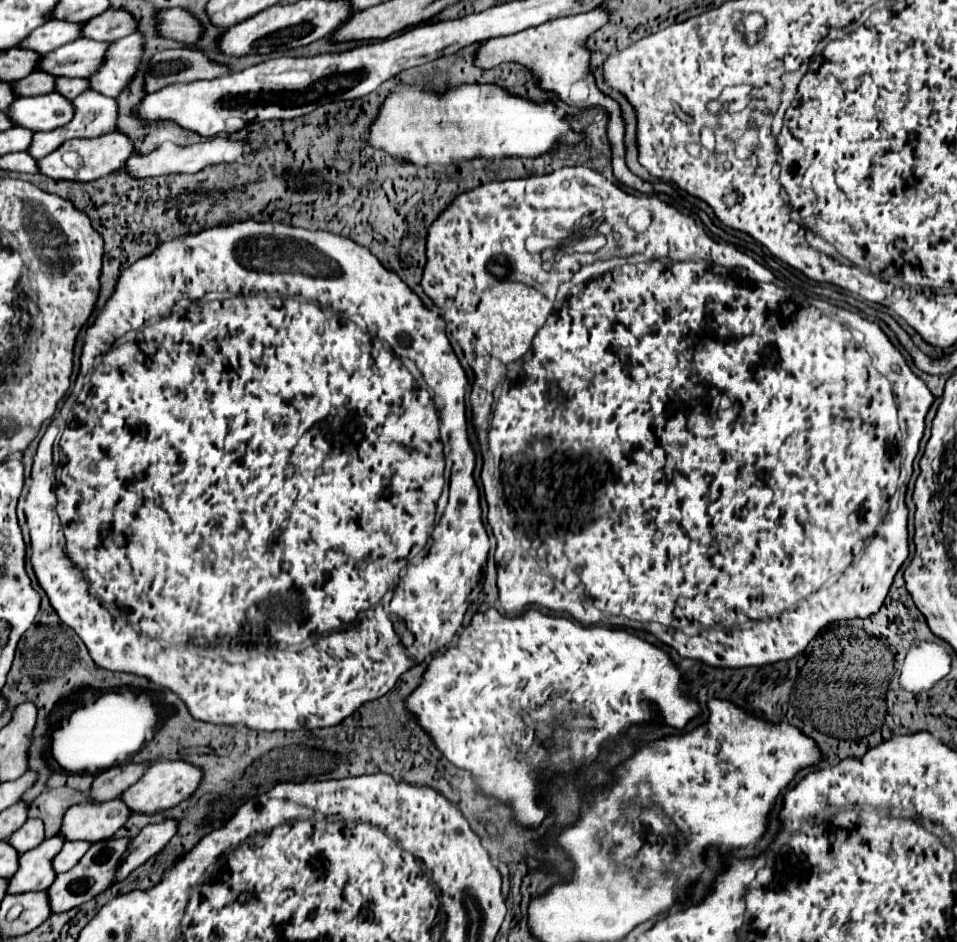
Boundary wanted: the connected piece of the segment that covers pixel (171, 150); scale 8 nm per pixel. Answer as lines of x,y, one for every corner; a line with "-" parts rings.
221,136
221,138
211,138
199,144
191,144
191,146
177,146
171,142
161,144
157,150
153,150
151,154
131,154
131,158
125,162
123,170
129,178
155,178
155,176
169,176
169,174
197,174
199,170
203,170
205,166
213,166
213,164
227,164
227,162
235,162
237,158
241,158
247,152
247,142
235,140
231,142
229,136

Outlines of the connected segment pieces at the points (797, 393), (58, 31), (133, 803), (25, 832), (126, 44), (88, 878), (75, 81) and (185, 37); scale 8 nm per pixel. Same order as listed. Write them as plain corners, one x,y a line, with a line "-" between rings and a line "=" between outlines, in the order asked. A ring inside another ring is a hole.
585,166
559,168
559,170
555,170
551,174
543,174
543,176
527,176
527,178
517,178
517,180
487,182
483,186
477,186
477,188
471,188
471,190
459,194
451,202
451,206
447,210
443,210
443,214
439,214
439,218
435,218
435,222
427,228
427,262
425,262
425,268
423,268
421,286
425,290
425,294
435,302
435,306
441,312
441,316
449,324
451,332
448,332
447,336
461,365
466,364
473,368
474,381
470,394
472,421
480,446
489,444
489,452
493,456
493,464
491,464
491,468
487,468
489,472
483,470
481,479
483,488
485,488
485,498
489,506
487,521
489,526
491,526
491,530
493,530
493,536
497,538
497,552
495,552
497,570
499,570
497,586
499,586
499,600
501,600
501,606
505,608
505,612
513,614
513,612
521,612
529,604
539,604
543,608
555,610
555,612
559,612
559,610
569,612
575,620
579,620
583,624
597,624
597,622
601,622
601,624
625,626
625,628
643,628
643,626
647,626
647,630
651,630
651,624
657,622
657,624
661,624
665,628
673,628
673,648
683,658
703,660
703,662
707,662
711,666
721,666
721,668
741,668
741,666
763,666
763,664
773,664
773,662
779,662
779,660
793,658
795,654
805,650
805,646
815,638
815,634
823,626
827,626
829,622
849,620
849,618
867,618
867,616
875,614
883,606
883,600
885,600
885,596
889,592
893,576
897,574
897,570
901,568
901,564
909,556
907,510
905,508
901,508
901,510
897,508
897,502
905,502
905,498
893,498
893,494
897,492
899,466
901,466
899,444
897,444
899,436
901,436
899,420
905,420
908,432
908,437
902,448
905,456
903,465
913,466
913,461
918,453
919,444
924,434
925,418
929,411
929,406
933,404
933,394
925,386
925,382
911,372
911,368
907,366
903,354
895,348
895,344
887,338
887,334
876,323
859,316
858,313
851,310
837,308
834,304
823,302
823,300
813,300
813,298
793,290
791,286
787,286
785,282
775,278
771,270
767,270
765,266
757,264
753,258
735,245
723,240
717,241
711,237
706,232
704,226
697,223
689,213
680,212
675,206
663,202
656,194
627,194
619,186
615,186
613,182
605,180
599,172
595,172
591,168
585,168
-
593,212
603,214
605,220
611,224
612,231
619,233
620,237
616,236
614,238
612,235
609,235
607,244
596,252
565,254
565,257
558,258
558,264
553,264
548,272
541,269
543,262
541,262
539,254
529,254
527,252
528,249
537,249
530,247
530,244
528,245
532,238
547,236
551,240
563,240
569,234
573,234
571,228
577,222
581,222
583,216
589,216
-
629,216
637,216
641,222
649,222
647,230
635,232
633,228
629,228
629,224
627,224
-
630,253
633,254
633,259
626,258
-
645,296
647,298
651,296
653,300
647,300
647,304
641,302
641,298
645,298
-
497,386
501,386
501,396
497,400
497,410
493,414
493,420
491,420
490,425
487,416
493,411
494,391
497,390
=
51,20
39,26
39,30
33,30
23,42
19,42
17,48
35,50
37,54
47,54
71,40
77,40
79,36
81,36
81,24
=
161,760
151,764
143,776
139,778
139,782
135,782
133,786
129,786
119,798
125,802
125,806
133,812
133,814
155,814
159,810
167,810
177,806
181,800
189,798
193,794
193,790
199,786
201,780
201,770
187,764
187,762
169,762
169,760
=
27,820
15,834
11,834
11,838
7,840
19,854
25,854
33,848
37,848
43,842
43,822
39,820
=
137,32
115,44
109,44
107,58
103,58
103,70
87,78
89,88
111,98
117,96
135,76
141,52
143,52
143,38
=
119,838
119,840
103,840
103,842
95,842
91,844
91,848
87,850
87,854
79,860
79,864
65,874
59,874
55,878
55,882
47,888
47,896
51,900
51,912
59,914
59,912
67,912
83,902
89,902
91,898
95,898
97,894
101,894
103,890
107,890
113,882
113,876
119,868
119,860
123,856
123,850
127,848
129,840
127,838
=
57,78
55,80
55,92
63,94
63,98
75,98
81,92
87,90
87,80
85,78
=
171,8
157,12
157,30
163,38
173,38
177,42
185,44
195,44
201,38
201,26
199,22
181,8

